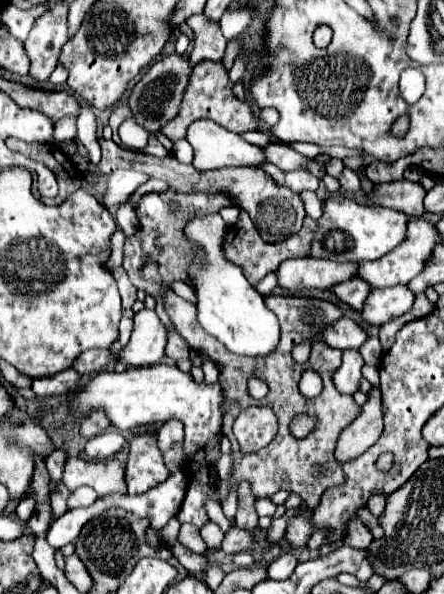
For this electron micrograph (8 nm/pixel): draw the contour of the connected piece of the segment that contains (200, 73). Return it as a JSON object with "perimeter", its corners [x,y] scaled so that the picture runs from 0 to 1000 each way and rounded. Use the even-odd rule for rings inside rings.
{"perimeter":[[[448,103],[435,116],[426,146],[417,153],[417,167],[408,173],[408,187],[399,194],[399,200],[390,200],[390,207],[376,207],[363,224],[385,234],[390,241],[403,234],[417,234],[426,207],[444,204],[444,200],[475,200],[484,207],[493,207],[498,214],[525,221],[525,224],[556,224],[556,221],[579,221],[579,200],[565,187],[561,170],[538,170],[525,160],[525,140],[516,133],[516,120],[507,116],[502,103]]]}

